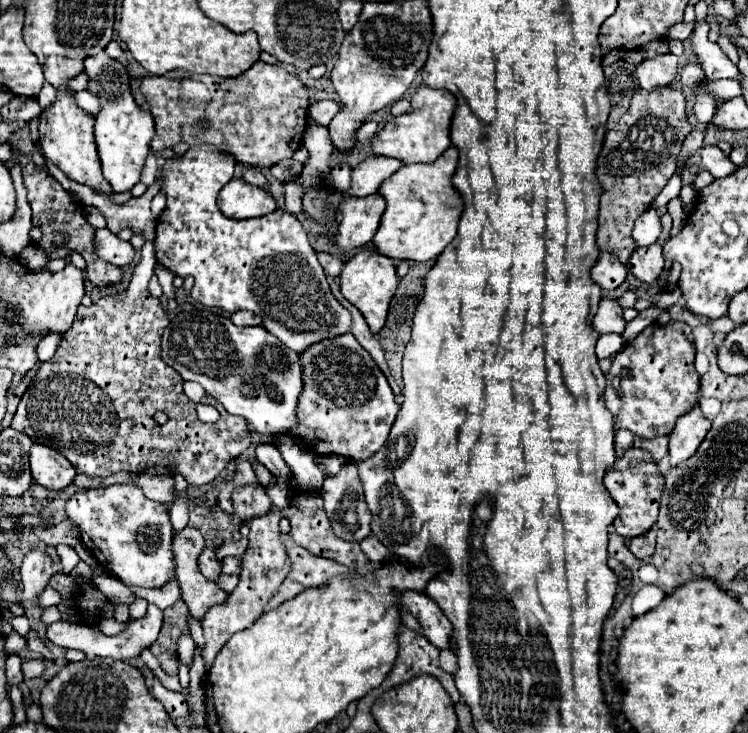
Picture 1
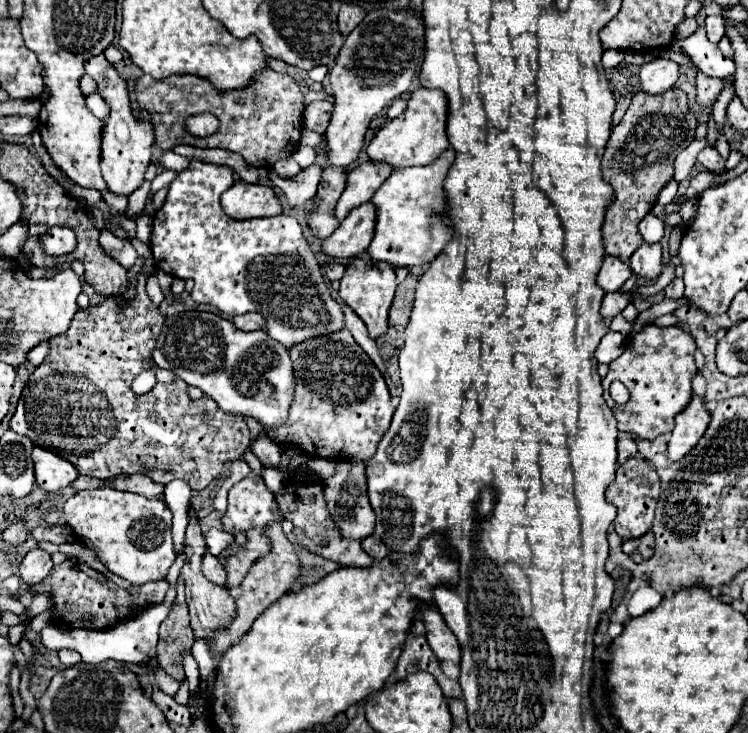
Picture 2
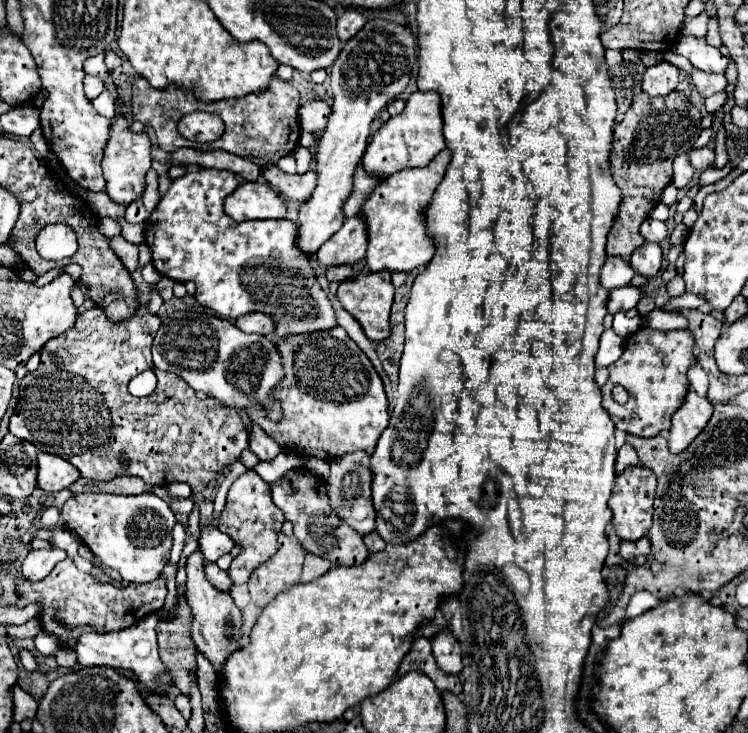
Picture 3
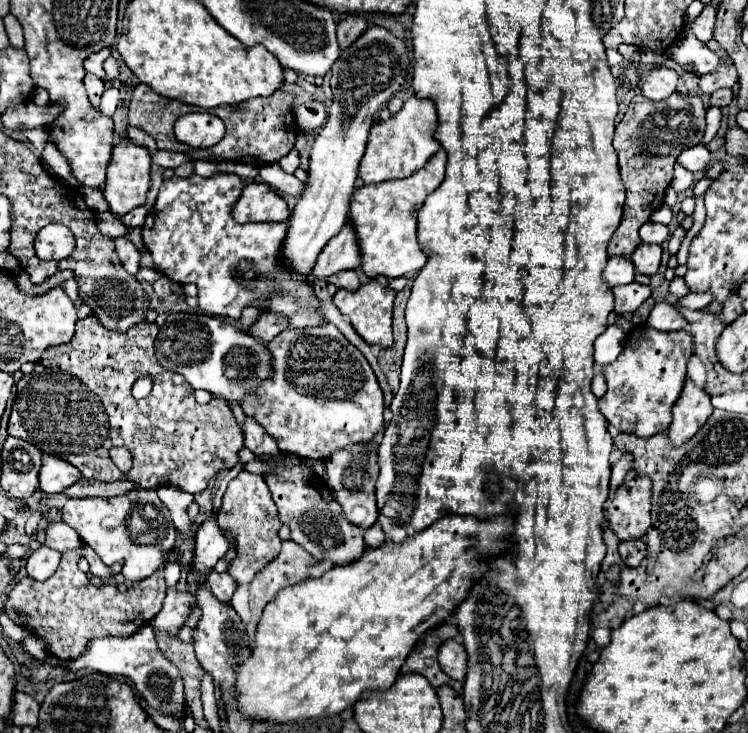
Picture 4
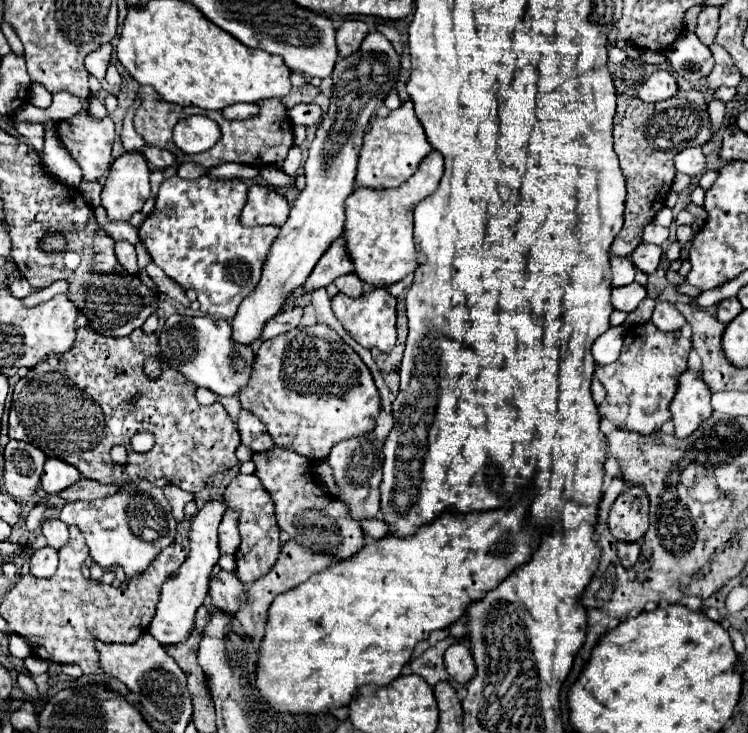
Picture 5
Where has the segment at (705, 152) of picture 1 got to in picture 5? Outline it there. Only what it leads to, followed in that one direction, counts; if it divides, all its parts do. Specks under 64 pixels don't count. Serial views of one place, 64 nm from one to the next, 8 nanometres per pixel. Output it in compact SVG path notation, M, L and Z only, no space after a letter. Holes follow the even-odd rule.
M696 146L696 148L686 148L684 152L676 154L674 166L676 166L676 170L682 172L682 174L696 176L696 174L702 174L702 172L704 172L706 156L702 154L702 148L700 148L700 146Z

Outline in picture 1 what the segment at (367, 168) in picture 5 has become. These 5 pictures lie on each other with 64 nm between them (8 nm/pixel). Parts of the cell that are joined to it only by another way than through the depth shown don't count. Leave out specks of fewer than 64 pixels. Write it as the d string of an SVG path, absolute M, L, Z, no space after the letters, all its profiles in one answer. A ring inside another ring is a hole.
M420 86L410 100L410 106L416 106L412 112L402 114L386 122L386 126L372 140L372 154L398 158L404 164L428 164L434 162L450 146L450 120L456 108L456 98L448 90L434 90Z

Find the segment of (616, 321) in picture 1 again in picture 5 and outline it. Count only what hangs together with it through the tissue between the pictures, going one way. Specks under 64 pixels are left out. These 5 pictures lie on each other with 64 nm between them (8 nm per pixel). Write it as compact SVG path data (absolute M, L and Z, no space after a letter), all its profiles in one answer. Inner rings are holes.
M632 282L624 288L612 288L612 306L622 312L632 312L646 298L646 288Z

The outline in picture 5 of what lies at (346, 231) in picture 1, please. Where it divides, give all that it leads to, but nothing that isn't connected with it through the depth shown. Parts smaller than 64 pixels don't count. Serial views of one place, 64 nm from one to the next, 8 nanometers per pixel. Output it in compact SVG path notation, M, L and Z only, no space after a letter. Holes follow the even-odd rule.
M338 238L336 244L332 244L332 248L324 252L320 264L316 264L316 268L312 270L312 276L308 276L308 280L304 282L304 292L326 288L344 274L352 274L352 264L348 264L348 256L344 256L344 240Z

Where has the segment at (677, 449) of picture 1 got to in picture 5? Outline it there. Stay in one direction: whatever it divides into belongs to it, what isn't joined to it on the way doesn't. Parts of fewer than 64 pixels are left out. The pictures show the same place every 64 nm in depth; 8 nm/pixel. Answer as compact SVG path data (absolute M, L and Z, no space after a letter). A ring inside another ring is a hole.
M688 368L684 374L680 374L678 390L670 402L672 420L676 426L674 434L678 438L690 436L704 420L710 418L710 396L710 388L694 370Z

